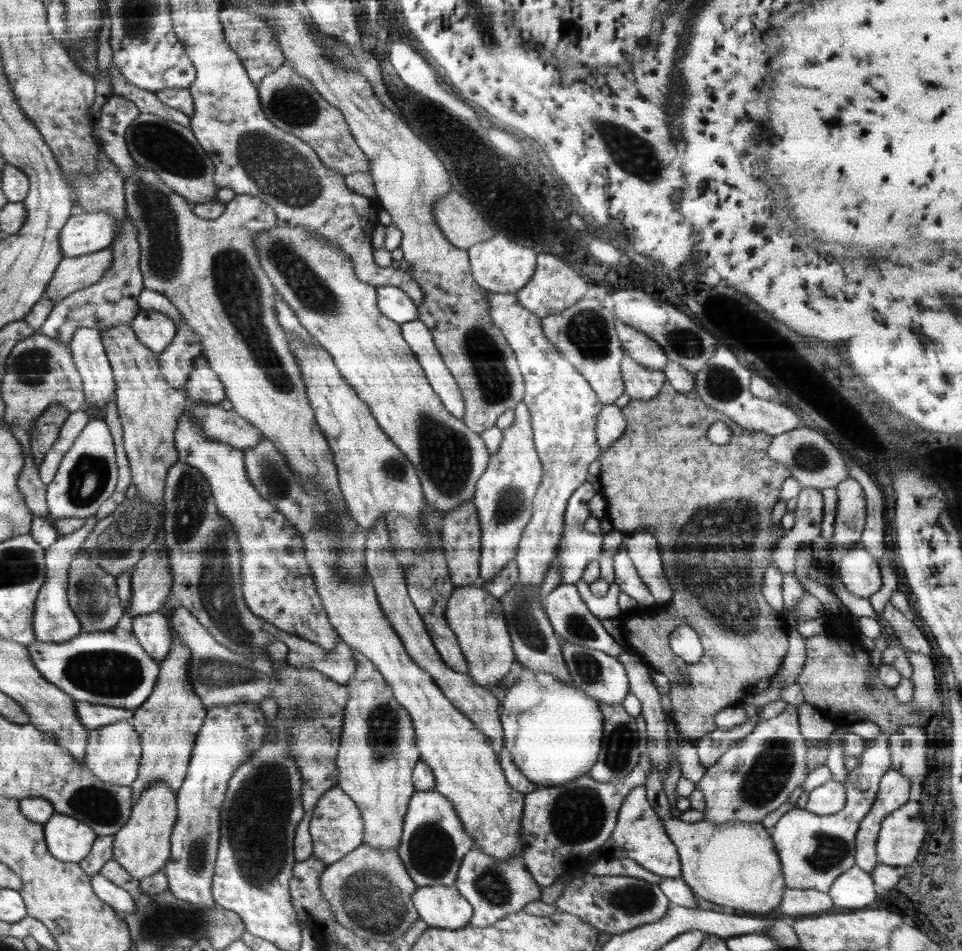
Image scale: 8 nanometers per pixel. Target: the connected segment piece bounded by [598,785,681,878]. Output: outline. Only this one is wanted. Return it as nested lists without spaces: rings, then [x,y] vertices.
[[[644,785],[630,789],[620,808],[615,829],[598,851],[602,859],[632,859],[658,877],[681,877],[681,862],[676,845],[667,835],[662,818],[654,813],[650,802],[647,802]]]

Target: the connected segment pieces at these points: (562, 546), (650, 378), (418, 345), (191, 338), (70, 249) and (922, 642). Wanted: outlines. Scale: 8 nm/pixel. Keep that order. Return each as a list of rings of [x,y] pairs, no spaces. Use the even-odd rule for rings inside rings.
[[[586,481],[571,494],[564,513],[564,532],[557,547],[558,562],[560,562],[560,580],[562,584],[574,585],[582,579],[584,568],[593,560],[599,560],[602,554],[603,535],[593,534],[584,529],[584,522],[590,517],[589,500],[596,494],[594,486]]]
[[[627,355],[623,356],[620,370],[624,392],[631,400],[650,401],[657,396],[666,382],[663,371],[644,368]]]
[[[414,320],[401,325],[401,334],[417,356],[430,386],[444,404],[445,410],[456,418],[464,418],[465,403],[460,387],[438,352],[430,330],[420,320]]]
[[[181,318],[174,340],[157,355],[160,372],[171,388],[182,389],[193,369],[195,358],[202,354],[200,337],[187,328]]]
[[[108,211],[78,212],[61,231],[63,256],[73,258],[97,253],[110,247],[116,234],[116,221]]]
[[[890,602],[884,606],[881,615],[890,624],[890,628],[894,630],[901,650],[910,650],[910,652],[920,652],[926,656],[931,656],[930,644],[926,641],[926,636],[920,631],[920,628],[914,625],[914,622],[908,620],[905,614],[894,608]]]

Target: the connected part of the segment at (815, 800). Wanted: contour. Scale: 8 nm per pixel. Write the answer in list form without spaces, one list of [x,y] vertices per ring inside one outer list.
[[[830,780],[809,792],[805,810],[816,817],[836,815],[844,808],[846,800],[845,786],[841,782]]]

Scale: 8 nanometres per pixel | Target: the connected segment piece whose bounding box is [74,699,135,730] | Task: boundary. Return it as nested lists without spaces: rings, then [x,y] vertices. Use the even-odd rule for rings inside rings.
[[[74,699],[77,706],[78,719],[88,730],[100,728],[118,721],[130,721],[134,716],[134,709],[100,706]]]

